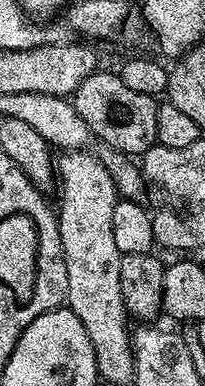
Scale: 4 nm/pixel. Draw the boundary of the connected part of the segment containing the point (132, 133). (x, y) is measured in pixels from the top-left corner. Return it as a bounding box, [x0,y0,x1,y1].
[70,70,158,157]

